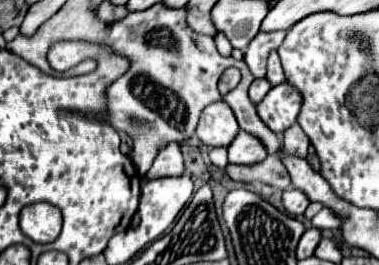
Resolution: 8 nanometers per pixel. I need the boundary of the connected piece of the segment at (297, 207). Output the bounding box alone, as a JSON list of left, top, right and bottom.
[282,189,310,215]

